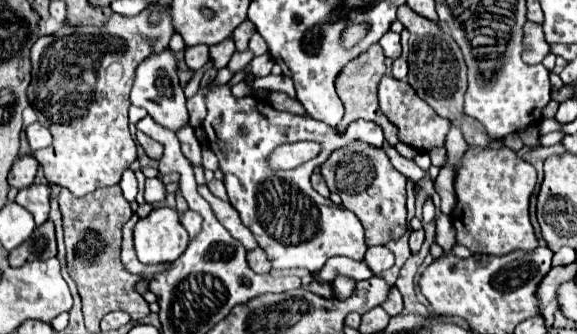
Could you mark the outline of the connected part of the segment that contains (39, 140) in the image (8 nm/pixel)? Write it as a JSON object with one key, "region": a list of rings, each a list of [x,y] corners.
{"region":[[[39,122],[29,124],[29,126],[25,128],[25,132],[27,132],[27,140],[29,140],[33,152],[39,150],[39,148],[47,148],[47,146],[51,144],[51,140],[53,140],[51,132],[49,132],[45,126],[41,126]]]}

